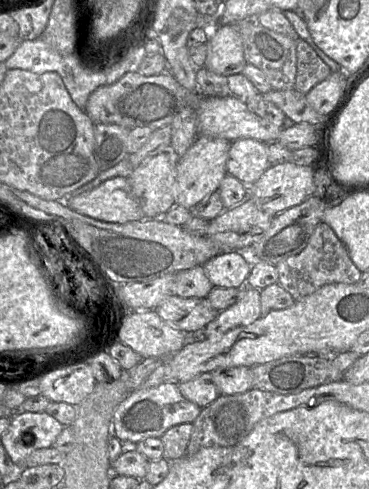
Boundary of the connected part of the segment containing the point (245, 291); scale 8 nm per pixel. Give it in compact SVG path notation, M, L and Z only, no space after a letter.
M245 284L240 290L239 299L209 322L201 331L201 337L216 338L233 328L249 325L259 319L260 292Z

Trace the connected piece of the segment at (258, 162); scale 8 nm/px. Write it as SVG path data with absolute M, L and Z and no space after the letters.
M251 138L231 143L226 163L227 174L246 186L253 185L270 166L267 143Z

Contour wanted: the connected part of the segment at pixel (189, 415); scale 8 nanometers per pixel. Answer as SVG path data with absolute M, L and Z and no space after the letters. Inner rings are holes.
M165 381L150 388L132 391L114 410L112 433L126 445L133 446L149 437L161 437L169 428L182 423L193 423L202 407L186 399L176 381Z

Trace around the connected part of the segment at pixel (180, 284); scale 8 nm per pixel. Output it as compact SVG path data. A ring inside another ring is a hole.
M199 265L174 274L172 295L184 298L206 298L213 287L203 265Z

